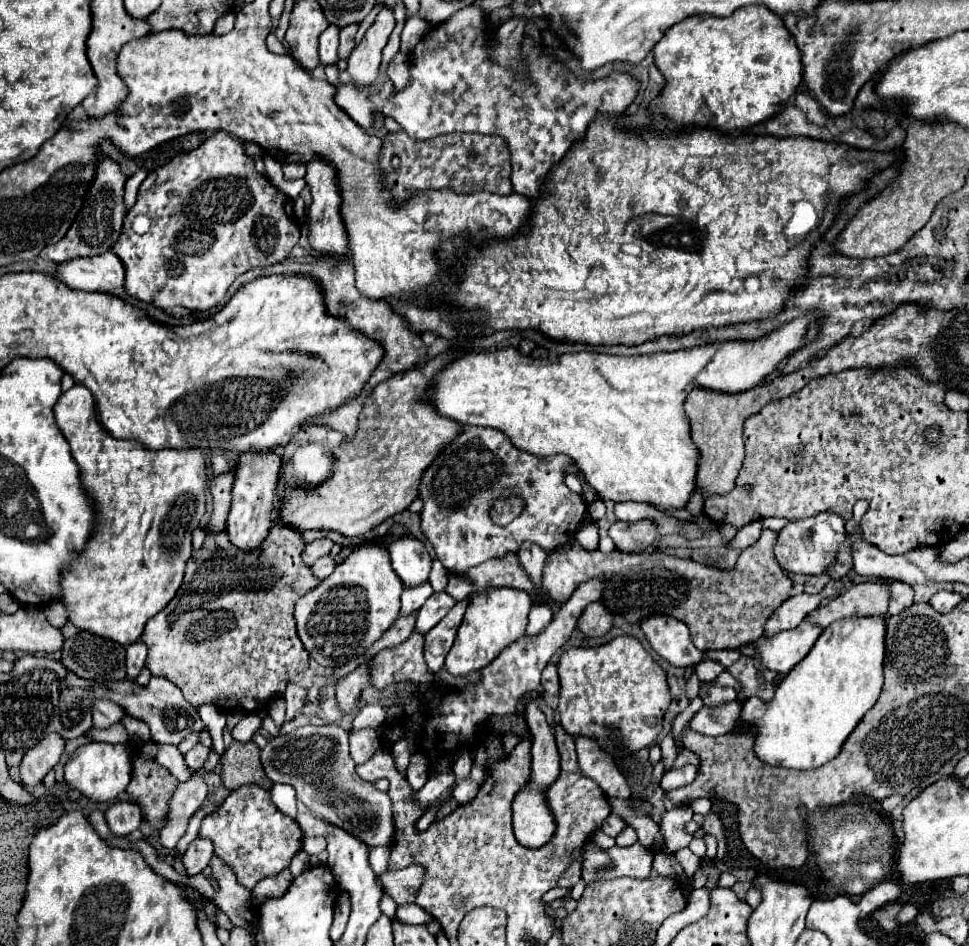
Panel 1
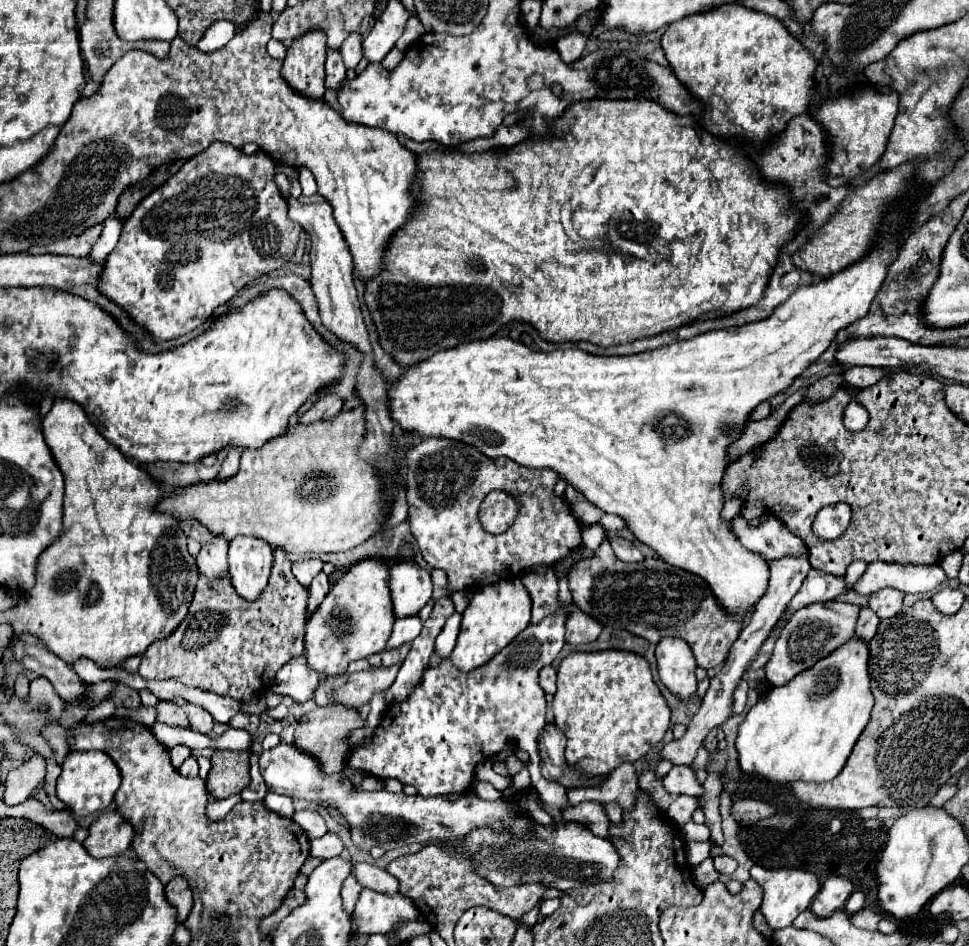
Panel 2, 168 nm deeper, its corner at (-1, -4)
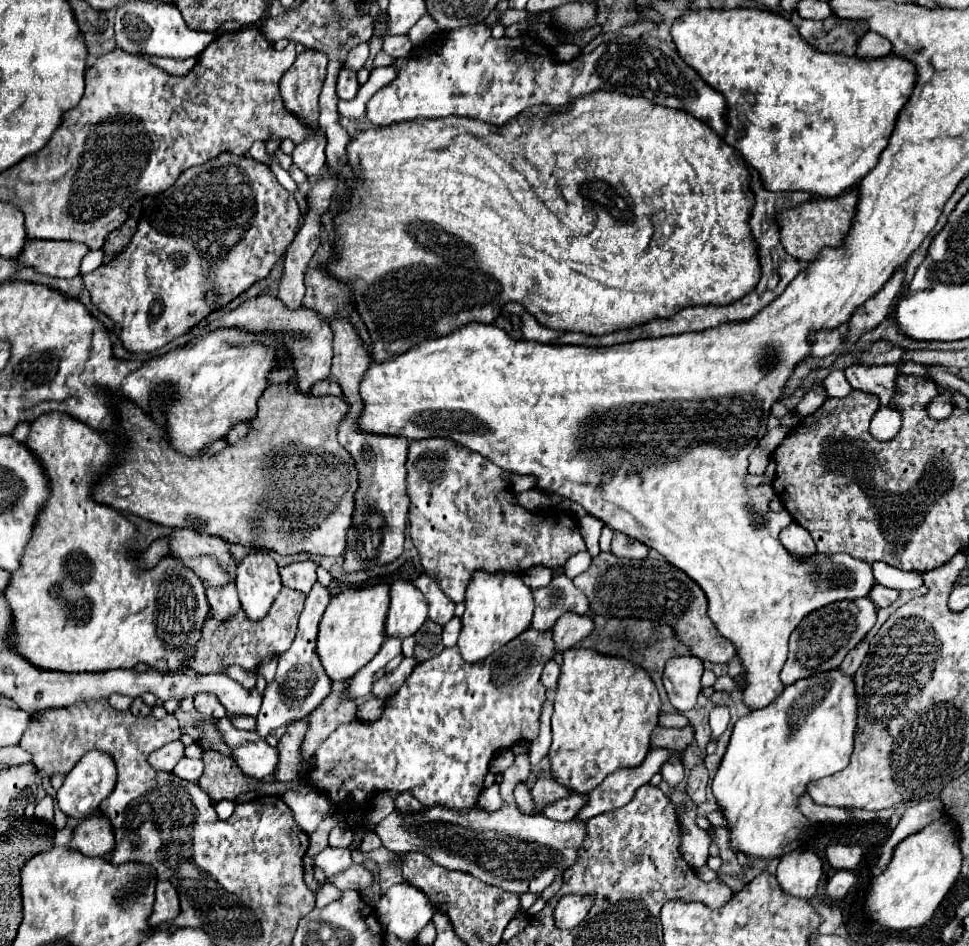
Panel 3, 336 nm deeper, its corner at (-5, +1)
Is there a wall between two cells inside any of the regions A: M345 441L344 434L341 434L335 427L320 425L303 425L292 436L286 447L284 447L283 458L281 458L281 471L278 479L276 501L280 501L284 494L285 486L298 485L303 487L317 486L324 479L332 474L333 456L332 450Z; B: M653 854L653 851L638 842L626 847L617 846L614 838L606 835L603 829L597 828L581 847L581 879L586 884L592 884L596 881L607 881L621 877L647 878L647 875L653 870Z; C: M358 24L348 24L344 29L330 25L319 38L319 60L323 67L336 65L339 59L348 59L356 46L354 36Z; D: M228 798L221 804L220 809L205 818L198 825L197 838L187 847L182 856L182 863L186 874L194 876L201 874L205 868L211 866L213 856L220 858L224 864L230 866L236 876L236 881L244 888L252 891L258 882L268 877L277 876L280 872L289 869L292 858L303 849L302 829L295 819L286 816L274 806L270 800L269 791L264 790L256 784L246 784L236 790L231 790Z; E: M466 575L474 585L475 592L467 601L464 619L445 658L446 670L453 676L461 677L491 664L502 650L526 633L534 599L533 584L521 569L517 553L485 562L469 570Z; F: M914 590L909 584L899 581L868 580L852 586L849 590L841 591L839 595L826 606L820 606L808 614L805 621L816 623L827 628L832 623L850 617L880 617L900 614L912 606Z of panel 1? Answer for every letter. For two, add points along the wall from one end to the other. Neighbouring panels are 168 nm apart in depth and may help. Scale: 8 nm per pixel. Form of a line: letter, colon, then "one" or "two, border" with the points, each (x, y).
A: one
B: two, border (589, 839), (605, 848), (615, 845)
C: two, border (339, 29), (337, 47), (339, 58)
D: two, border (197, 838), (206, 838), (213, 845), (213, 855)
E: two, border (473, 595), (486, 586), (507, 585), (523, 589), (532, 596)
F: two, border (889, 582), (888, 599), (886, 615)

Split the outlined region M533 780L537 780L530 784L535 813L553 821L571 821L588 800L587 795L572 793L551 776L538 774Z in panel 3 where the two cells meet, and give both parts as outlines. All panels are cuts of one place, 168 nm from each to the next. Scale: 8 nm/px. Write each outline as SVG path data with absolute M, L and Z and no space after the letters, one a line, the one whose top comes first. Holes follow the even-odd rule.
M538 774L534 776L533 780L537 781L535 783L531 781L530 792L535 804L536 814L540 814L544 807L548 807L572 793L569 789L559 785L557 781L554 781L551 776Z
M571 793L564 799L544 807L540 814L548 817L548 819L553 819L553 821L571 821L571 819L575 818L577 812L585 806L587 800L587 795Z

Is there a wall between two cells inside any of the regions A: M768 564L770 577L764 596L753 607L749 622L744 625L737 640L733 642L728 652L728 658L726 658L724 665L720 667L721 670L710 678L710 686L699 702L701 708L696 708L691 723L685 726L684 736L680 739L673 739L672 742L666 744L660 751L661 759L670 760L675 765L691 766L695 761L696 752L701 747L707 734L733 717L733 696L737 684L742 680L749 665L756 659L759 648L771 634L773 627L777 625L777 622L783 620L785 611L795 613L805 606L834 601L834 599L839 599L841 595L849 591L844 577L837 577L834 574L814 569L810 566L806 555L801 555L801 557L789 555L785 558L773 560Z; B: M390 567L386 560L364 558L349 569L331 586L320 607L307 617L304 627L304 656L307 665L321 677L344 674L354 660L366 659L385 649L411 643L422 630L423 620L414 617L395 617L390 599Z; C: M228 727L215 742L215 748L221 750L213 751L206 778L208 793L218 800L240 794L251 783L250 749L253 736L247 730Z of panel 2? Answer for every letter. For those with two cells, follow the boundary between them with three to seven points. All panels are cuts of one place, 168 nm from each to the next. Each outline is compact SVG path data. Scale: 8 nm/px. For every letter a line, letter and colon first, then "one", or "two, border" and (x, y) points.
A: two, border (812, 567), (786, 605), (787, 610)
B: two, border (396, 617), (388, 639), (385, 642), (386, 648)
C: two, border (221, 750), (235, 749), (249, 750)

